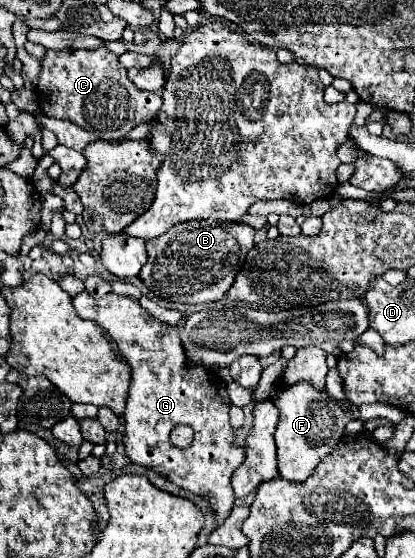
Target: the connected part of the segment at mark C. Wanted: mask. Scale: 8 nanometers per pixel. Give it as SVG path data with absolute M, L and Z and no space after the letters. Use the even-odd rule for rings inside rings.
M104 45L94 51L48 49L40 63L42 73L36 87L40 109L48 117L68 119L104 141L122 139L132 127L150 121L162 105L162 97L158 93L142 91L128 79L118 57Z

